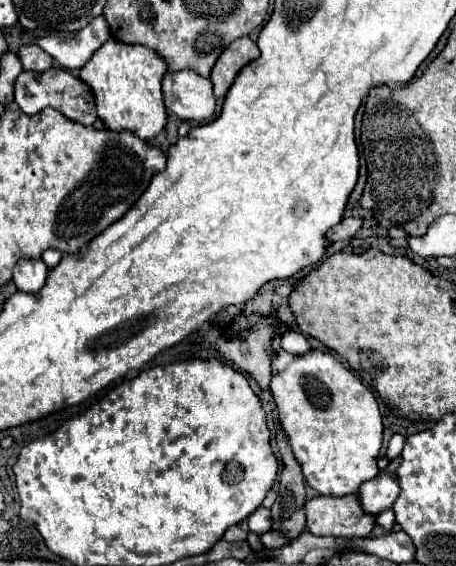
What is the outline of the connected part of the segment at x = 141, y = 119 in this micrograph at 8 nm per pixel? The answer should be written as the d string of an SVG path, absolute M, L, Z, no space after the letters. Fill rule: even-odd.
M107 41L93 53L91 61L81 69L81 81L85 81L97 103L97 115L103 119L105 127L111 131L131 131L141 139L155 137L167 123L167 113L161 95L161 79L165 73L165 63L157 53L145 49L145 45L121 45L117 41Z

